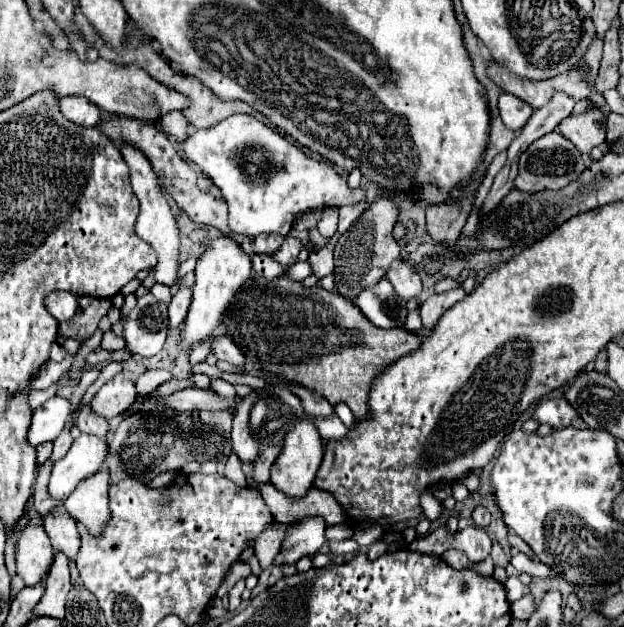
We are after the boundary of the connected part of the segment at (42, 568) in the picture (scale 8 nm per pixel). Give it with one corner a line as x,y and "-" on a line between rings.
43,526
25,528
17,540
17,574
25,586
37,586
47,580
53,564
53,546

